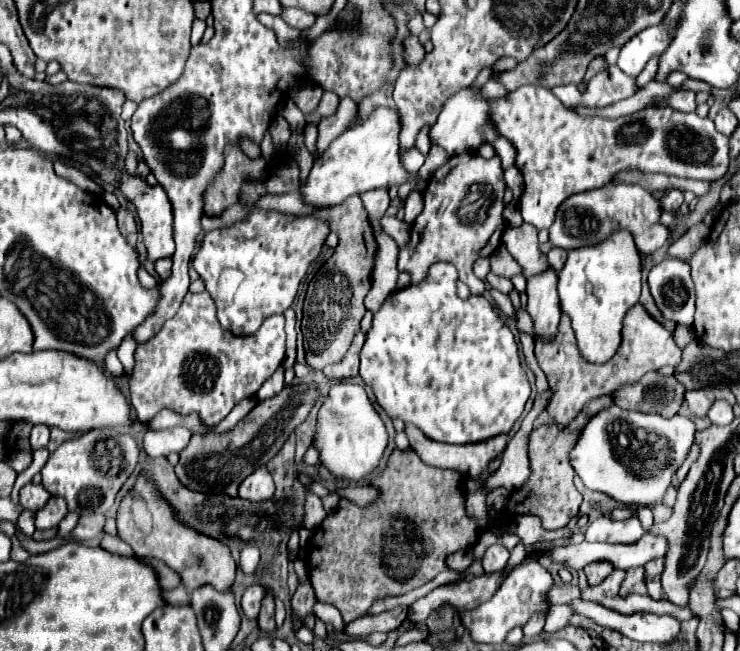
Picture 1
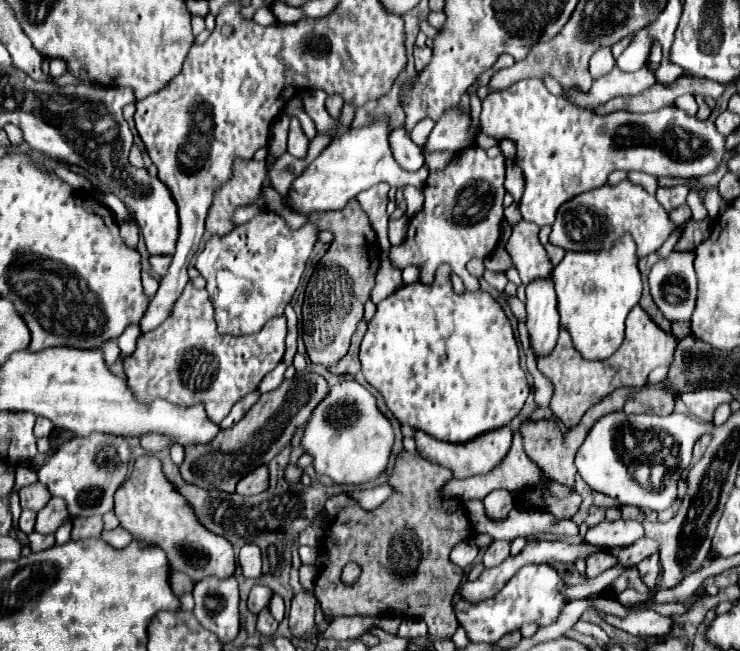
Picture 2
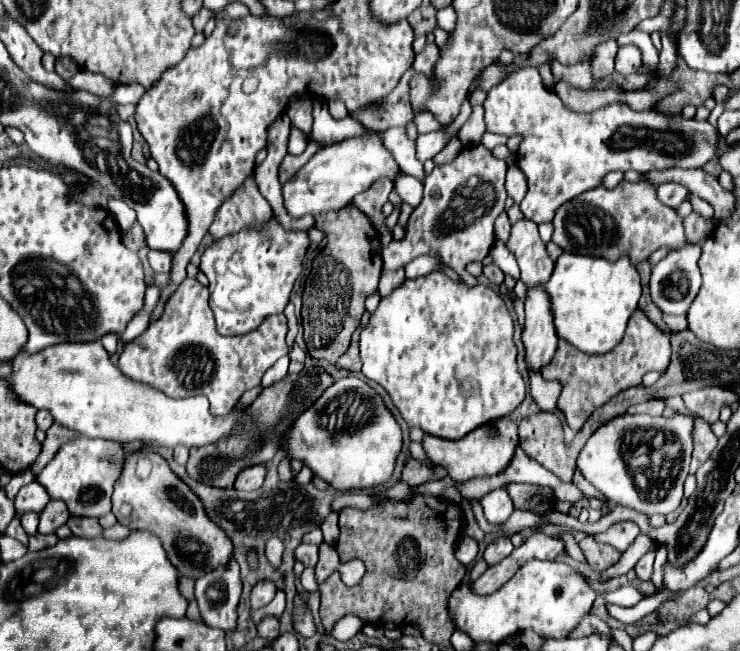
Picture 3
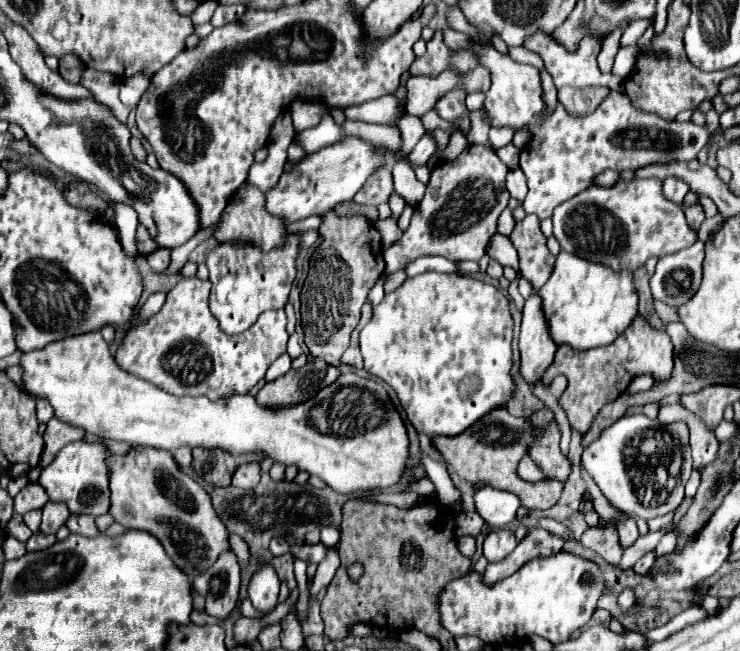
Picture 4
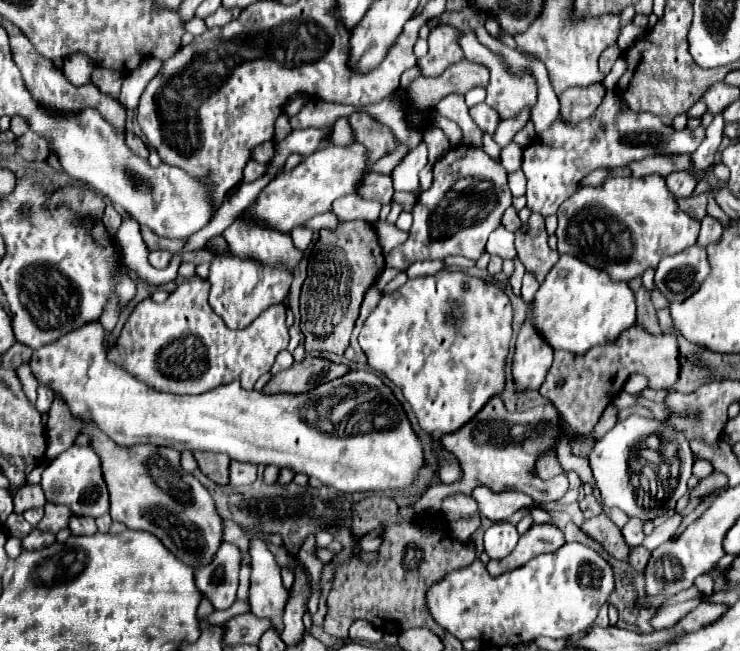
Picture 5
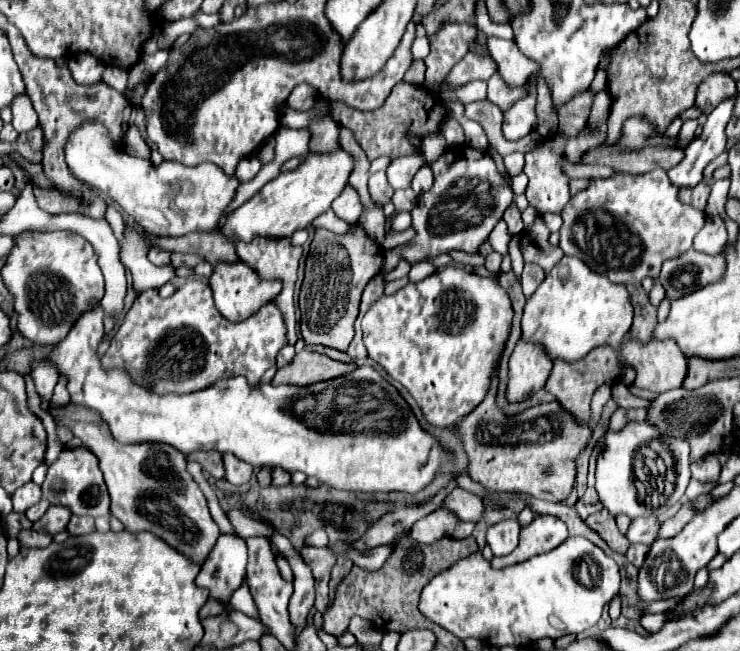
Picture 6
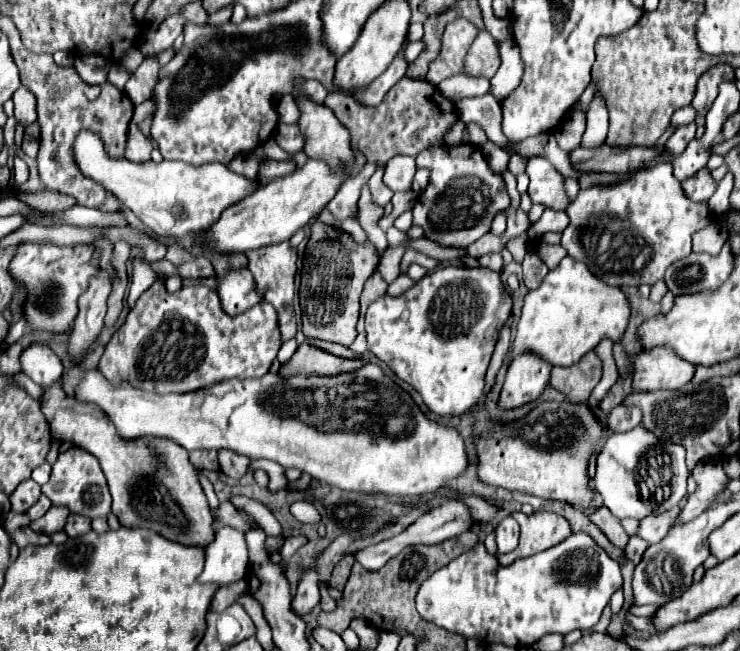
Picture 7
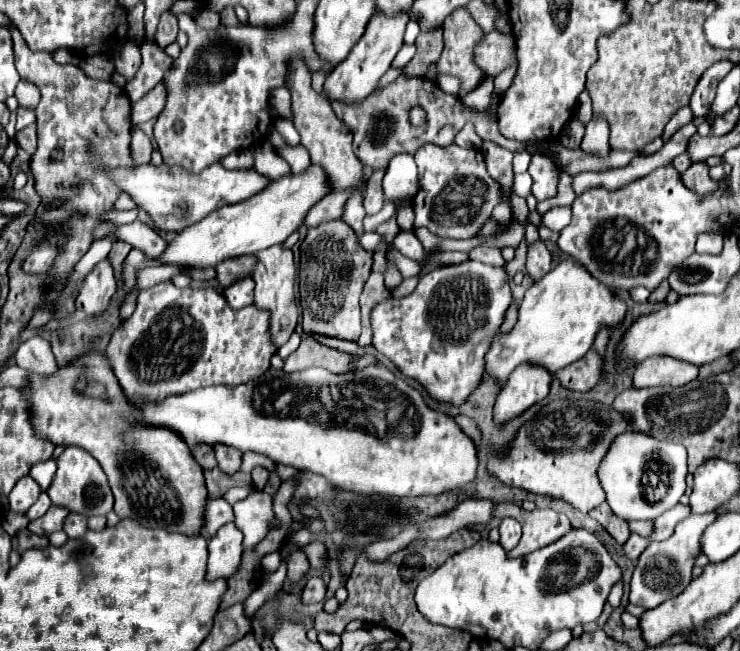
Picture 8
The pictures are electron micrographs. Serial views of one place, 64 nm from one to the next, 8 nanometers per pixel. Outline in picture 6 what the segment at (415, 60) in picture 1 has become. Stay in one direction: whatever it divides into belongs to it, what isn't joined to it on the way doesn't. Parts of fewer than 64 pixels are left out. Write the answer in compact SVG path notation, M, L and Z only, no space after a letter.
M450 22L444 24L438 34L430 38L430 54L424 58L426 62L426 80L430 84L440 84L444 76L458 64L466 52L468 52L468 42L476 38L476 28L462 22Z

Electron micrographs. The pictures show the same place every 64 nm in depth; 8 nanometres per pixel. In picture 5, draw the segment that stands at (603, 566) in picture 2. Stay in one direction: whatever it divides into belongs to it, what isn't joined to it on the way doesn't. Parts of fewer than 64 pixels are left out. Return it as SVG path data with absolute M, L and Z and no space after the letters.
M604 513L586 520L581 528L592 539L600 542L610 552L610 556L614 556L616 560L626 560L630 548L618 526Z

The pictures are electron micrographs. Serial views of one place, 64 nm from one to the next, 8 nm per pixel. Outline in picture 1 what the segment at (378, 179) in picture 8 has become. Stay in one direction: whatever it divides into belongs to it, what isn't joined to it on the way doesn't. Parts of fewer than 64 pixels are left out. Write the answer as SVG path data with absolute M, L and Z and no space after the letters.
M374 188L374 190L368 190L364 194L360 194L360 200L368 212L368 218L372 220L372 228L374 228L374 234L380 236L382 232L382 216L390 204L390 198L388 198L388 188Z

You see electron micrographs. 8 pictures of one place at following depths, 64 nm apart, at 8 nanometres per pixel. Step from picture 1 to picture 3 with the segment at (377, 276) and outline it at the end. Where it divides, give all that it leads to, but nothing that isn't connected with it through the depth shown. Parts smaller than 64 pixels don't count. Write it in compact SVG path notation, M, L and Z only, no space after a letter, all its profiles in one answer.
M396 270L396 272L382 272L380 276L380 284L378 284L378 292L380 296L388 296L392 290L396 290L402 282L406 280L404 270Z

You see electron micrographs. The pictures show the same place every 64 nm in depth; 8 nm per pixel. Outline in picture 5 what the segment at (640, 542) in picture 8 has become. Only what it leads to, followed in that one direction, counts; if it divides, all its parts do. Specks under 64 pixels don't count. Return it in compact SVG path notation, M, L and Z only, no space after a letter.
M636 546L630 550L630 556L628 556L628 562L638 570L642 572L646 568L646 562L650 558L650 550L646 550L644 546Z

